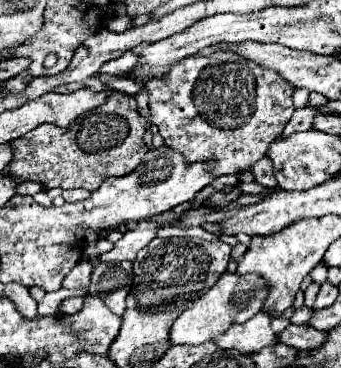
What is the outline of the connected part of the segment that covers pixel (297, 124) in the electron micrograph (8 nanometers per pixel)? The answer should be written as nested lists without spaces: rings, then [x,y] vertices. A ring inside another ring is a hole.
[[[296,108],[294,110],[294,116],[290,118],[290,122],[286,124],[286,130],[284,134],[280,134],[280,138],[286,138],[294,132],[302,132],[302,130],[310,130],[312,124],[314,124],[314,118],[322,114],[322,110],[314,110],[314,108]]]

